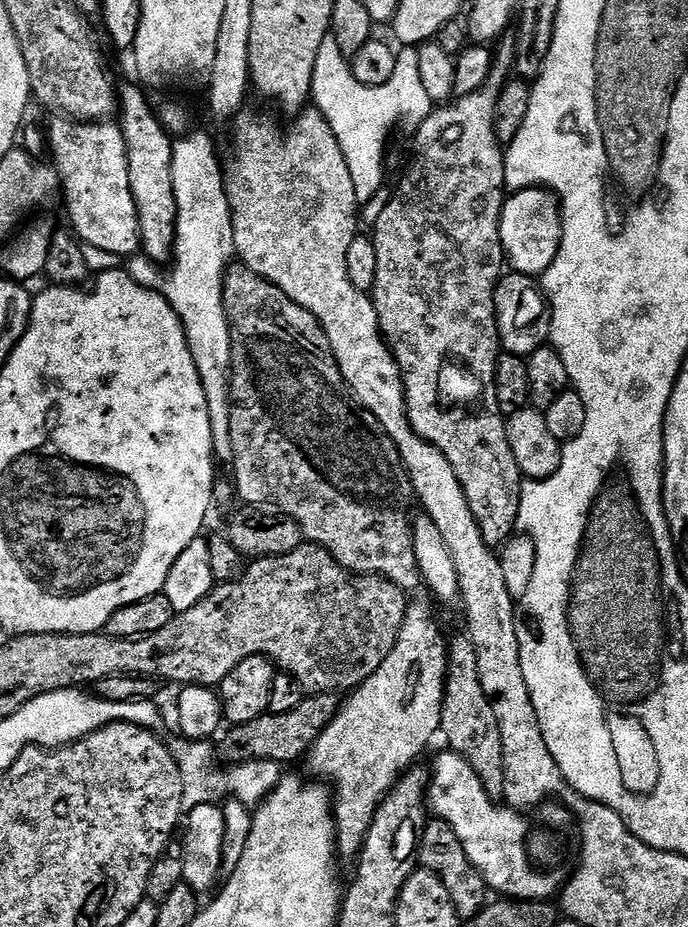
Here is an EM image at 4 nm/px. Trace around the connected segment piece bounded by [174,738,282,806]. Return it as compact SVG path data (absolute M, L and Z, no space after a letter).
M183 738L177 741L177 744L174 744L174 751L178 766L182 770L184 795L189 805L211 804L228 797L241 800L249 806L256 806L267 800L275 788L280 785L282 768L279 764L269 760L253 760L247 764L232 764L228 773L219 772L218 769L212 768L212 752L208 749L207 743L193 742Z

